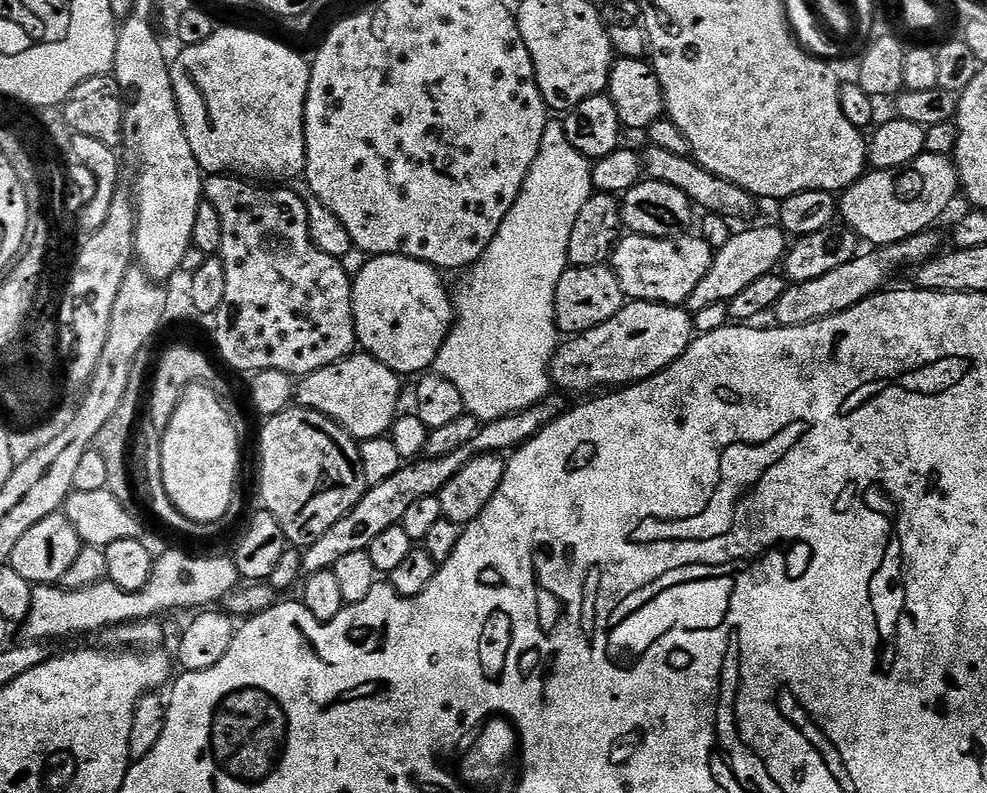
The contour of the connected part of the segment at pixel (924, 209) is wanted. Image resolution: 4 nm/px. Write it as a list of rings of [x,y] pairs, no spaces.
[[[925,152],[906,166],[865,171],[839,197],[838,216],[856,231],[865,245],[897,244],[919,232],[929,231],[960,191],[955,163],[949,157]]]

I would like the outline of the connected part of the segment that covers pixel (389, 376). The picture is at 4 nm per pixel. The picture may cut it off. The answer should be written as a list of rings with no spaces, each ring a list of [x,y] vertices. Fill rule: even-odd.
[[[353,354],[336,364],[322,366],[295,385],[294,400],[299,407],[313,408],[341,424],[357,441],[383,436],[392,427],[400,404],[401,377],[367,354]]]

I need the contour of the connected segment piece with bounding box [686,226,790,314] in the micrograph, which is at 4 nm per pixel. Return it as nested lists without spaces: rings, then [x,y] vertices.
[[[779,226],[748,228],[745,232],[733,231],[730,242],[726,242],[726,246],[715,249],[710,270],[706,270],[706,278],[702,278],[702,282],[698,282],[698,286],[694,286],[694,294],[690,294],[690,298],[686,302],[687,311],[694,314],[705,306],[727,304],[734,298],[734,294],[746,290],[746,286],[750,286],[750,282],[755,282],[757,278],[776,272],[781,267],[789,243],[789,237]]]

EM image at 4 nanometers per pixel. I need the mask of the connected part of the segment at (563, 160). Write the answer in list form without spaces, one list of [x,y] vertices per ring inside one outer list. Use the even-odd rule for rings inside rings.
[[[549,119],[542,134],[538,158],[530,166],[522,190],[510,206],[498,234],[490,242],[483,256],[463,273],[464,284],[454,288],[454,319],[444,345],[438,350],[434,365],[435,375],[458,386],[464,399],[464,411],[478,422],[501,420],[515,412],[534,407],[549,395],[548,366],[556,353],[562,336],[556,327],[554,298],[562,274],[568,271],[570,230],[592,195],[593,161],[583,156],[566,138],[563,119]]]

